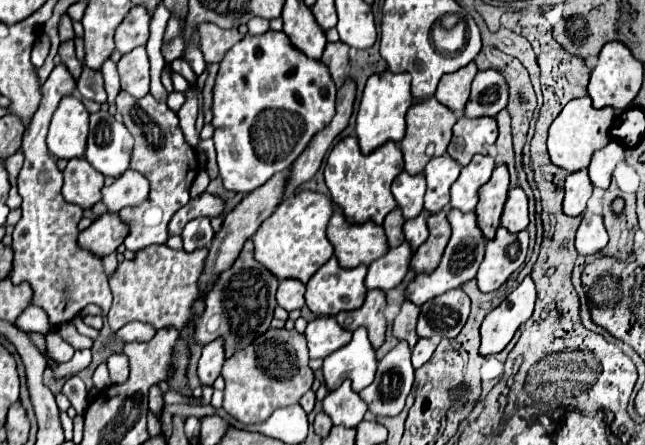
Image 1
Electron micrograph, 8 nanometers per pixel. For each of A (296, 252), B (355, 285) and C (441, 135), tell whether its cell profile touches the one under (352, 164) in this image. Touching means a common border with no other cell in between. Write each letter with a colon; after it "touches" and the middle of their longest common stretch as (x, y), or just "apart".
A: touches (331, 199)
B: apart
C: touches (402, 156)

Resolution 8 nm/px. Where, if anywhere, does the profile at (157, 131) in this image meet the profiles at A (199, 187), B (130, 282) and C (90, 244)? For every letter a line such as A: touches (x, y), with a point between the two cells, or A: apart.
A: touches (192, 182)
B: touches (150, 245)
C: touches (124, 226)

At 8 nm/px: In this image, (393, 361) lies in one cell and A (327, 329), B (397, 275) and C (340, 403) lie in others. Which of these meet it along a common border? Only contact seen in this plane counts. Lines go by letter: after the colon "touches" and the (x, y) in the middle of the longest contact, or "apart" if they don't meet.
A: apart
B: apart
C: touches (364, 402)

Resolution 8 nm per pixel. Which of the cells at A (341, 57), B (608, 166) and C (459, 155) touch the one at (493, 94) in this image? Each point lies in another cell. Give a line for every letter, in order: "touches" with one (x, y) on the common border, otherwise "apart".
A: apart
B: apart
C: touches (478, 117)

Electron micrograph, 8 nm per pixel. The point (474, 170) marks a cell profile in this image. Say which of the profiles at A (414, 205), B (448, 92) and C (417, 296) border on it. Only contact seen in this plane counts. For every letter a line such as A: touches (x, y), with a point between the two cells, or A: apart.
A: apart
B: apart
C: touches (460, 209)

